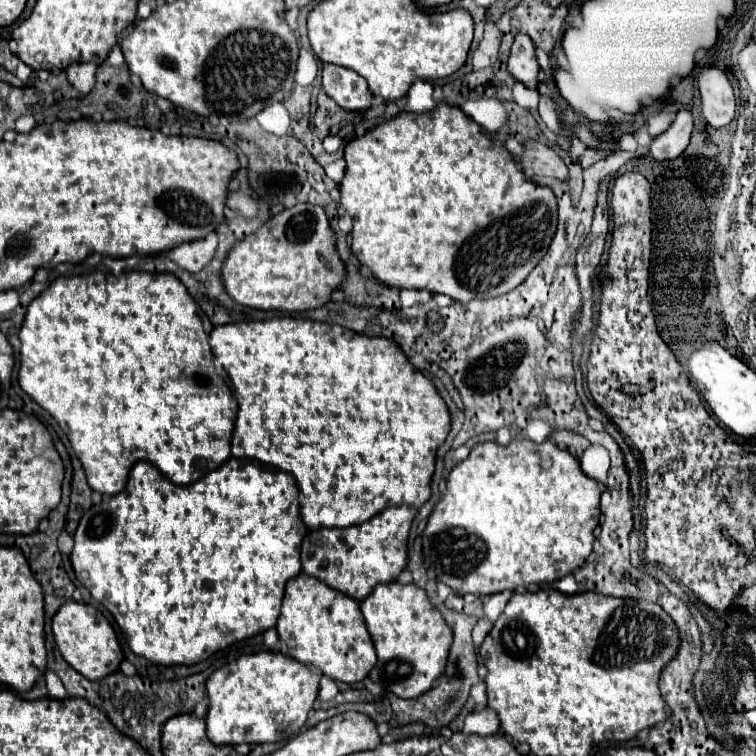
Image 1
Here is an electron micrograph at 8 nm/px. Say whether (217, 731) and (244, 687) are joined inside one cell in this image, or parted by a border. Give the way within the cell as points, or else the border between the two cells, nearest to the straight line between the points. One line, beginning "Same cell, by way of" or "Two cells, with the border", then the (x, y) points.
Same cell, by way of (219, 718)

